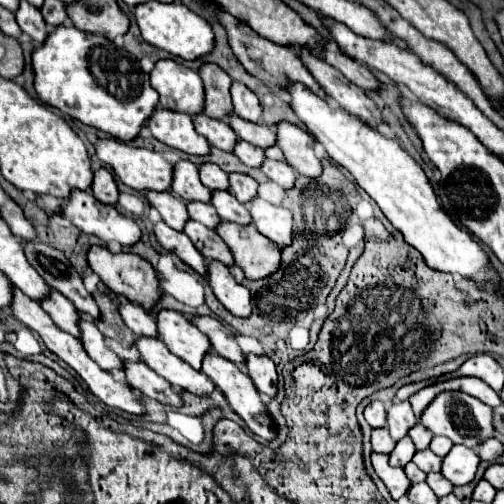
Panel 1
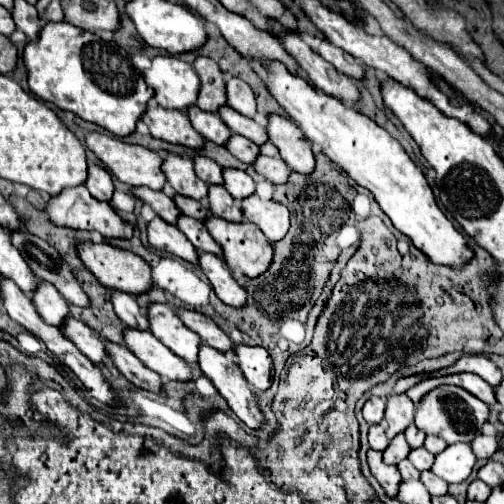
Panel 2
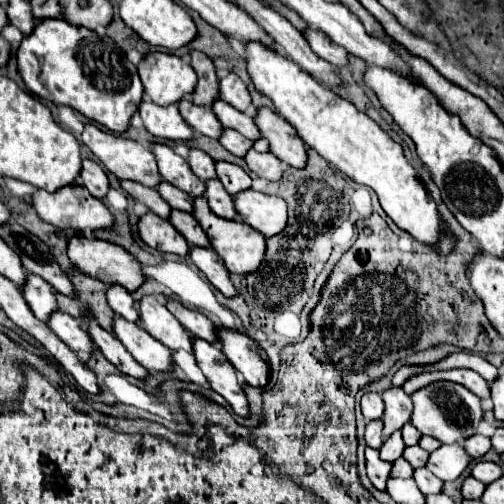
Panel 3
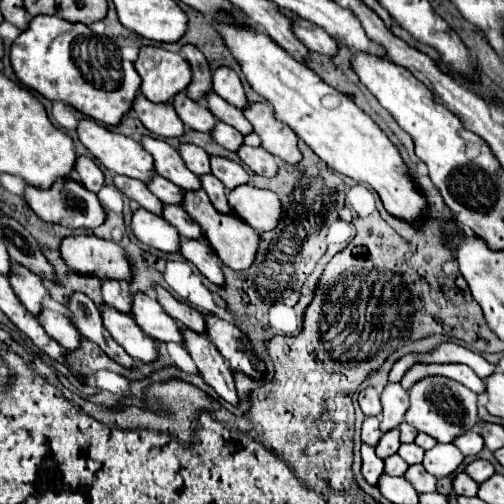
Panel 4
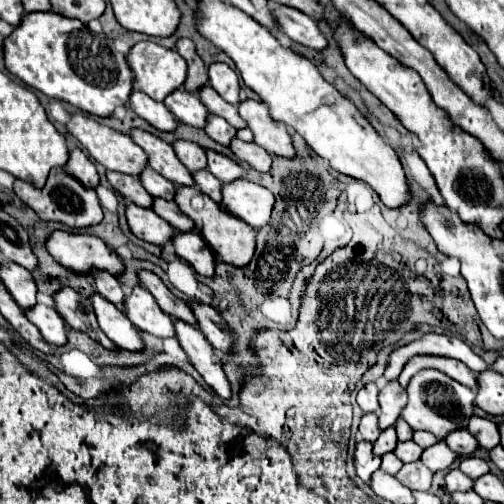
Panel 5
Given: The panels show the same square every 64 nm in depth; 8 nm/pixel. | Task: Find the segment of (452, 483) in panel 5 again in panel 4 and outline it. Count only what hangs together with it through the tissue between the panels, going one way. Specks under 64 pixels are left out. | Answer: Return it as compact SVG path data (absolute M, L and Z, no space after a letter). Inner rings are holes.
M460 472L454 478L454 490L460 496L476 496L478 494L478 484L466 472Z

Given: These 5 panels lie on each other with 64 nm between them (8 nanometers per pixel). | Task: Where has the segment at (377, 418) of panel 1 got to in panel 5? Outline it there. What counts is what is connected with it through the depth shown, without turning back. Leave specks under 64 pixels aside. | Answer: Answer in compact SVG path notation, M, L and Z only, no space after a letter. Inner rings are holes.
M366 384L360 392L358 392L358 406L362 408L364 414L368 412L376 412L378 406L378 388L376 384Z

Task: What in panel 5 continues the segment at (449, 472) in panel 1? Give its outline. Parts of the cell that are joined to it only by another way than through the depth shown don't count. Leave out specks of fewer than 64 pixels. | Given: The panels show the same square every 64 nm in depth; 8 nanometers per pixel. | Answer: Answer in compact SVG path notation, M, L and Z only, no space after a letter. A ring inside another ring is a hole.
M436 442L434 446L430 446L430 448L426 448L424 450L424 454L422 454L422 464L430 470L430 472L440 472L440 470L448 470L452 464L454 464L454 460L458 458L458 454L456 452L452 452L450 448L448 448L448 444L444 444L444 442Z

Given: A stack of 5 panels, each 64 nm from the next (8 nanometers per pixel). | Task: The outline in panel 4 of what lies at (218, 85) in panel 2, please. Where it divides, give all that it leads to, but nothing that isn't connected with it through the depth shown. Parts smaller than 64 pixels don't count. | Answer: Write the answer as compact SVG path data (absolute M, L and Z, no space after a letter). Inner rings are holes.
M188 44L188 46L182 48L182 52L184 52L184 56L190 62L192 72L194 72L194 78L192 78L186 94L192 100L198 102L198 100L202 100L212 90L212 70L208 66L208 60L204 58L204 54L196 46Z

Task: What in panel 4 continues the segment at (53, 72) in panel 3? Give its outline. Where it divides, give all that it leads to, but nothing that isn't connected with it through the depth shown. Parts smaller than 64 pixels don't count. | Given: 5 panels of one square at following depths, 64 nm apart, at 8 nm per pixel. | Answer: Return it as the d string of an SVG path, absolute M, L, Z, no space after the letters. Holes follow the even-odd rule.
M36 16L28 30L24 30L12 44L10 50L12 68L18 76L18 80L30 88L42 94L48 100L60 100L70 106L74 106L84 116L98 120L106 126L118 126L122 116L132 108L132 102L140 90L140 76L134 68L134 64L126 58L122 58L120 48L114 44L112 38L94 34L84 24L70 24L66 20L60 20L58 16Z

